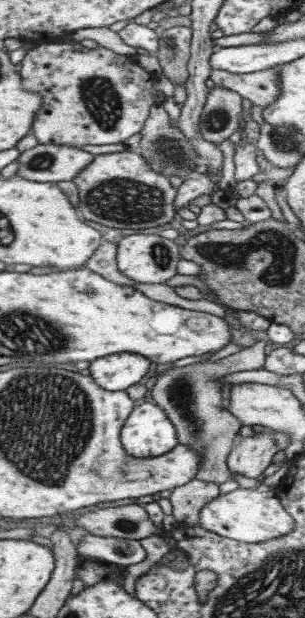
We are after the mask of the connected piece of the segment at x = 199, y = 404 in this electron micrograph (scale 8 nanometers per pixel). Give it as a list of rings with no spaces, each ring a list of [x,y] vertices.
[[[255,341],[253,346],[218,361],[170,368],[156,381],[151,391],[152,399],[163,409],[176,429],[178,443],[188,445],[201,456],[201,465],[195,478],[214,481],[218,485],[231,479],[227,460],[239,438],[242,424],[223,408],[223,385],[227,383],[222,379],[227,374],[263,368],[266,359],[265,347],[266,343],[263,341]]]

